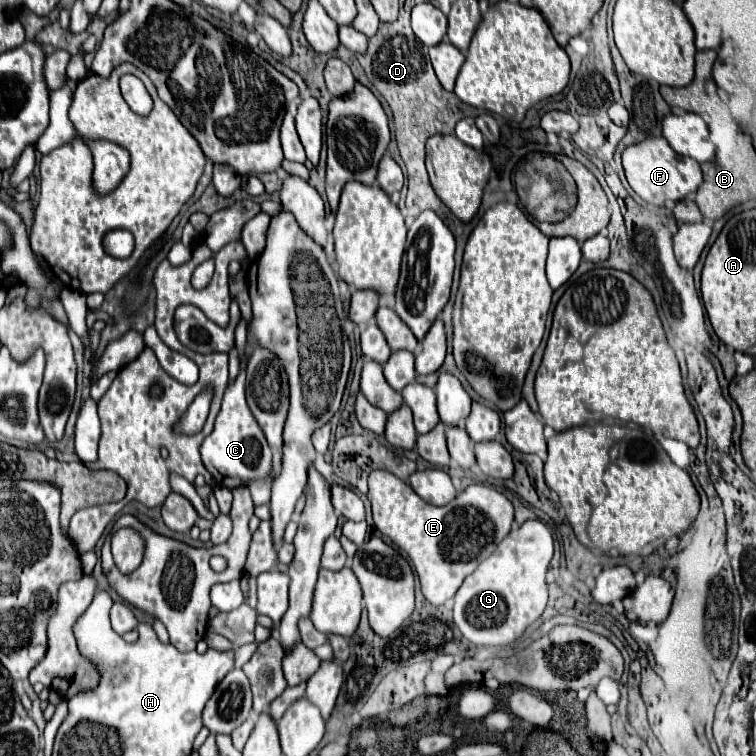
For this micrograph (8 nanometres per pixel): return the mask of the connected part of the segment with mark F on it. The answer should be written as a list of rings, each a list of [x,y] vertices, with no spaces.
[[[657,137],[657,139],[645,139],[641,143],[629,145],[623,151],[623,167],[625,167],[625,177],[631,185],[631,189],[647,203],[663,207],[669,201],[681,201],[687,193],[695,191],[703,177],[701,177],[701,167],[695,159],[683,157],[675,153],[667,139]]]

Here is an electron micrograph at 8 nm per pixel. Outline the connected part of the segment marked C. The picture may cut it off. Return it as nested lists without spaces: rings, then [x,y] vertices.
[[[237,343],[236,348],[238,349],[241,358],[239,377],[237,377],[233,383],[229,383],[229,385],[227,385],[227,389],[225,389],[225,393],[223,393],[221,409],[219,409],[219,413],[217,413],[217,419],[215,419],[215,429],[213,429],[213,433],[211,433],[209,437],[205,437],[205,441],[203,441],[203,445],[201,445],[201,457],[203,457],[203,465],[205,465],[205,467],[207,467],[207,471],[213,475],[213,479],[217,481],[217,485],[223,485],[223,487],[227,487],[227,489],[237,489],[237,487],[241,487],[241,485],[247,485],[247,483],[251,483],[253,479],[259,479],[259,477],[265,477],[265,475],[269,475],[269,473],[271,473],[271,449],[269,449],[269,445],[267,445],[267,441],[265,441],[265,435],[261,433],[261,429],[259,429],[257,421],[253,419],[253,415],[251,415],[251,411],[249,411],[249,407],[247,407],[245,396],[247,357],[245,356],[245,349],[239,349],[239,347],[237,347]]]

